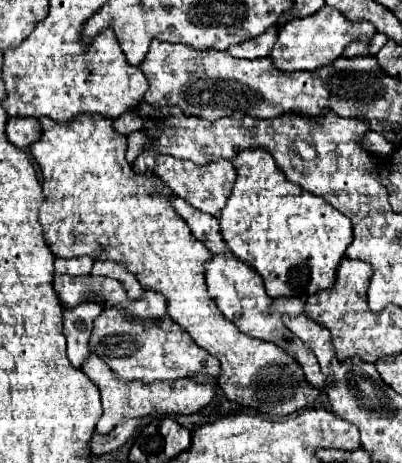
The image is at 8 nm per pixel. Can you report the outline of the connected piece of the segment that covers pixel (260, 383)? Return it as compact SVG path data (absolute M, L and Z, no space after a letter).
M82 114L68 124L56 124L50 118L40 118L40 122L42 136L30 146L30 150L42 172L42 188L46 192L46 198L38 210L38 222L52 254L60 258L90 256L92 260L126 262L128 270L138 276L144 288L148 286L166 296L170 318L180 324L198 346L220 360L222 372L218 376L218 386L224 390L228 400L256 408L270 416L288 416L296 410L306 408L308 402L316 400L320 390L306 384L302 370L294 366L294 360L290 360L284 350L280 350L272 342L256 340L240 332L232 322L224 318L216 302L210 298L204 282L204 262L210 260L212 252L192 236L186 222L170 206L166 198L166 194L170 194L170 188L162 192L162 188L156 188L154 174L136 174L132 170L132 166L124 158L126 136L118 134L112 128L112 120L98 114Z

